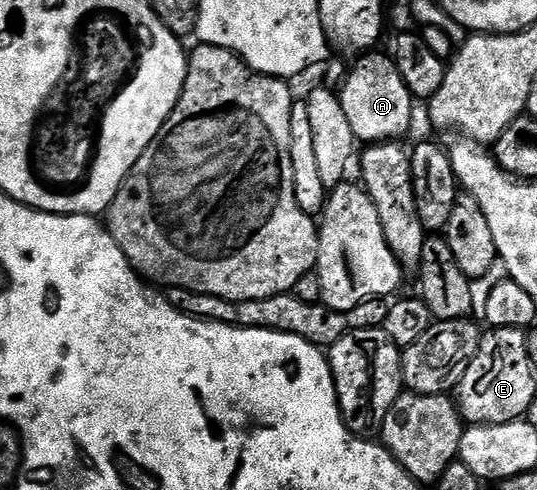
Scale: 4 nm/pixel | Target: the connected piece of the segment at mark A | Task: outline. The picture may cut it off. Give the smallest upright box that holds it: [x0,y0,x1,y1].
[339,54,415,145]

